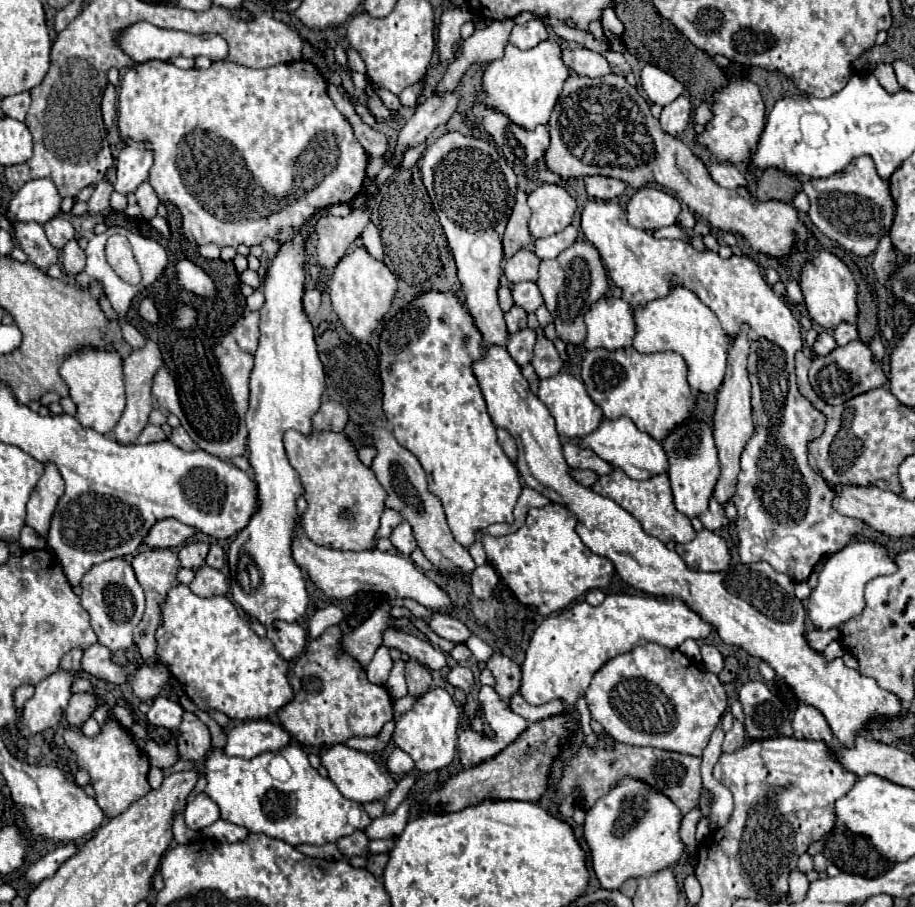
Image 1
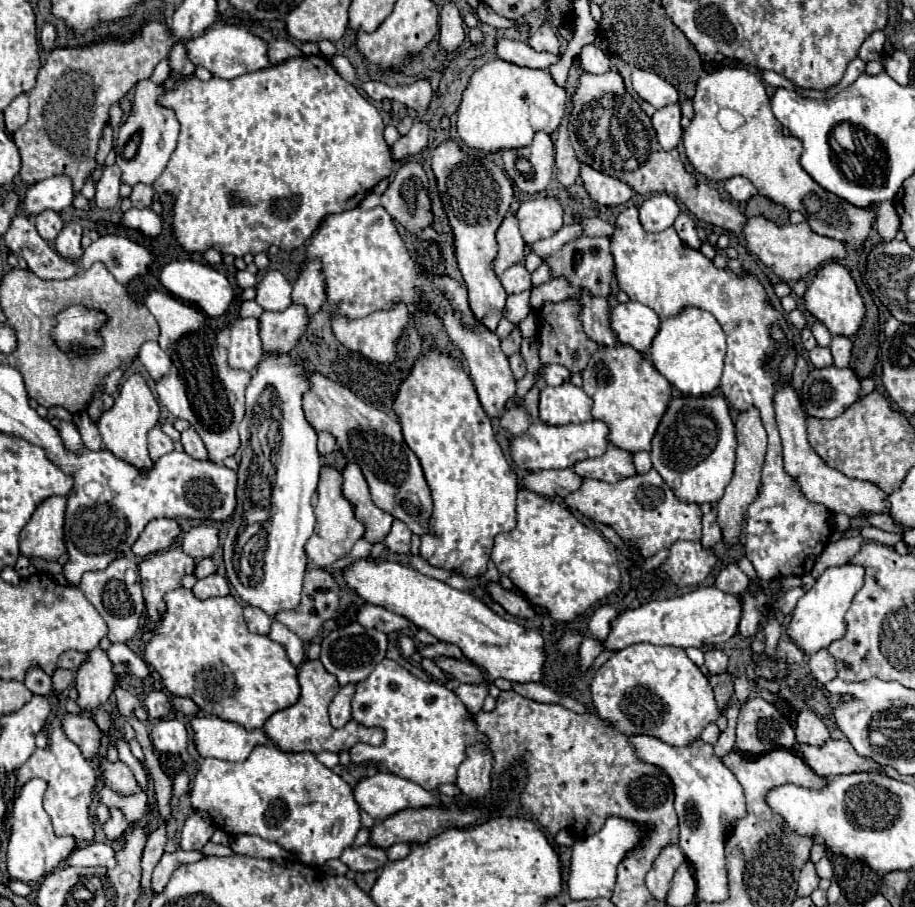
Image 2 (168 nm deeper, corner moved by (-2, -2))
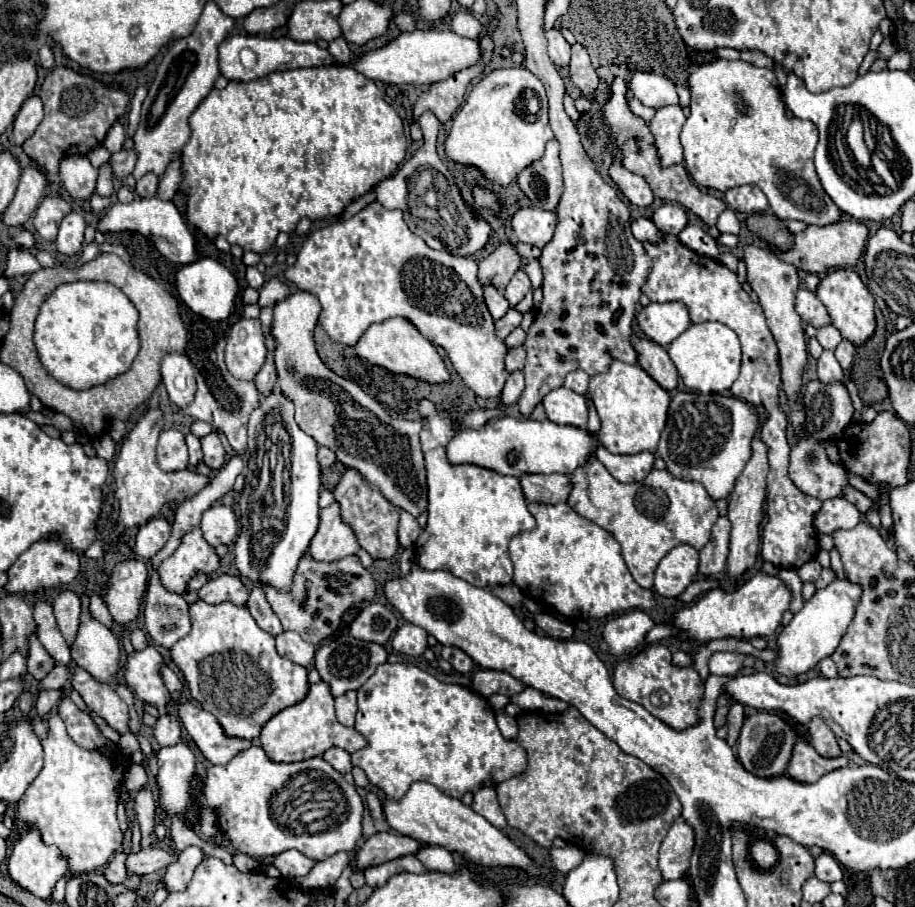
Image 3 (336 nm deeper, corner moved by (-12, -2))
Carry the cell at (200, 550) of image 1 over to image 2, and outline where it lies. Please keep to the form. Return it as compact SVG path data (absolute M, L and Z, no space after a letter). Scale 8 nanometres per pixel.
M213 523L195 525L183 535L183 549L193 559L211 557L217 547L219 547L219 529Z

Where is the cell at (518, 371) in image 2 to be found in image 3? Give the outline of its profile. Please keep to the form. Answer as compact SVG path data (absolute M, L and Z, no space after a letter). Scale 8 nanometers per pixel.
M513 371L511 377L507 379L505 387L503 387L501 401L505 405L515 405L519 401L519 397L521 397L523 389L525 389L525 375L523 375L523 371Z

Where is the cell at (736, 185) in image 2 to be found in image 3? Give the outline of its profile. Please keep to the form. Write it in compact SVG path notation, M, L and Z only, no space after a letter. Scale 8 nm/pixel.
M757 185L733 187L725 193L725 201L729 207L741 213L761 213L769 207L765 193Z

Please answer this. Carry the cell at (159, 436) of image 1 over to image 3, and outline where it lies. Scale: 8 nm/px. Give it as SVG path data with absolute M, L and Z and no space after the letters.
M177 429L161 431L159 445L157 445L157 461L163 471L187 469L189 455L187 455L185 437L181 431L177 431Z

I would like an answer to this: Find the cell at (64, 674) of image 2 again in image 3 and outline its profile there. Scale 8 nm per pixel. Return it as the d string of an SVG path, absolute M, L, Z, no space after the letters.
M45 689L37 695L37 703L35 703L35 711L37 715L47 715L51 709L57 707L57 703L61 701L63 691L61 689Z

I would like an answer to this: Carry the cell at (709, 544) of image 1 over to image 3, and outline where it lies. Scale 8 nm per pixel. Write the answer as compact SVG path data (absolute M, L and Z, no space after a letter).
M691 545L671 549L655 571L655 591L663 597L679 597L699 575L699 551Z

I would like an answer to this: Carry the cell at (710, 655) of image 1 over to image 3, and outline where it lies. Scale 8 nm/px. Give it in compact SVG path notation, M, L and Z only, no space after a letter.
M713 653L709 659L709 671L715 675L737 675L743 667L741 653Z

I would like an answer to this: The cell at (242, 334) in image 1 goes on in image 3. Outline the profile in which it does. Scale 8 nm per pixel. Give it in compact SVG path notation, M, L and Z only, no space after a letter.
M241 319L231 327L225 347L225 363L233 377L251 381L263 367L267 347L259 319Z

